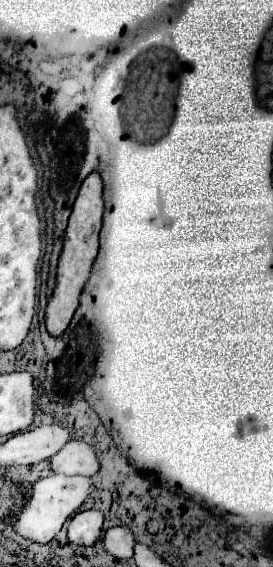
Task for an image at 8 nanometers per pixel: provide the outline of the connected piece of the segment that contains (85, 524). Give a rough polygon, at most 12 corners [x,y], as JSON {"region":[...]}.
{"region":[[102,511],[76,513],[70,543],[94,545],[104,531]]}

